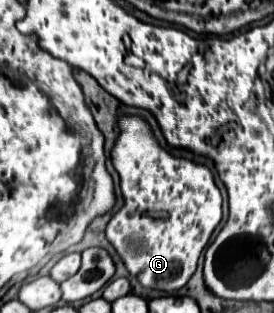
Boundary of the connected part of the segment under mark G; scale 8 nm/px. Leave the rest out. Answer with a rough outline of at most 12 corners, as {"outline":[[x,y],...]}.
{"outline":[[118,117],[124,205],[106,225],[128,273],[174,293],[222,221],[204,163]]}

